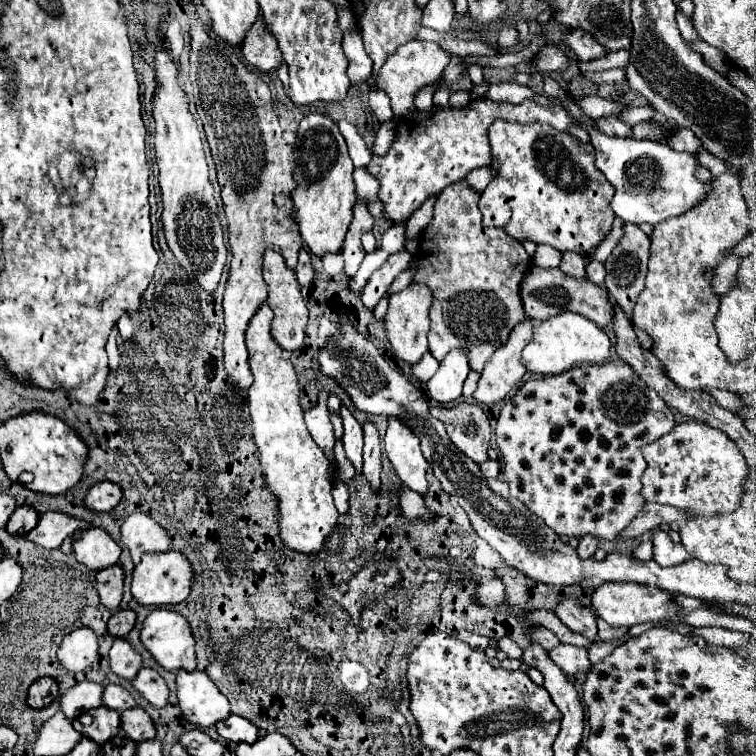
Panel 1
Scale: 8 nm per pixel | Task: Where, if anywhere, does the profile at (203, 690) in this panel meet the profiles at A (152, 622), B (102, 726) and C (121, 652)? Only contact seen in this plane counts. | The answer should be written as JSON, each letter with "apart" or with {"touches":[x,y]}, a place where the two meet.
{"A":{"touches":[184,670]},"B":"apart","C":"apart"}

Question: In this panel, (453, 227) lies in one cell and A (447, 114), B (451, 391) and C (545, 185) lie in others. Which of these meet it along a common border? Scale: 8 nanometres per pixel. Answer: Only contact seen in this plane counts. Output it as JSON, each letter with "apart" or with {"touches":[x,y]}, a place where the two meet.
{"A":{"touches":[450,184]},"B":{"touches":[465,355]},"C":{"touches":[494,227]}}

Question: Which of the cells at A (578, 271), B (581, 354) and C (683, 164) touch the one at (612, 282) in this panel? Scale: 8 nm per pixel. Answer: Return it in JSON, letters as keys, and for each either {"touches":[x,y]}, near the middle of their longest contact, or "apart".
{"A":"apart","B":"apart","C":{"touches":[632,223]}}

